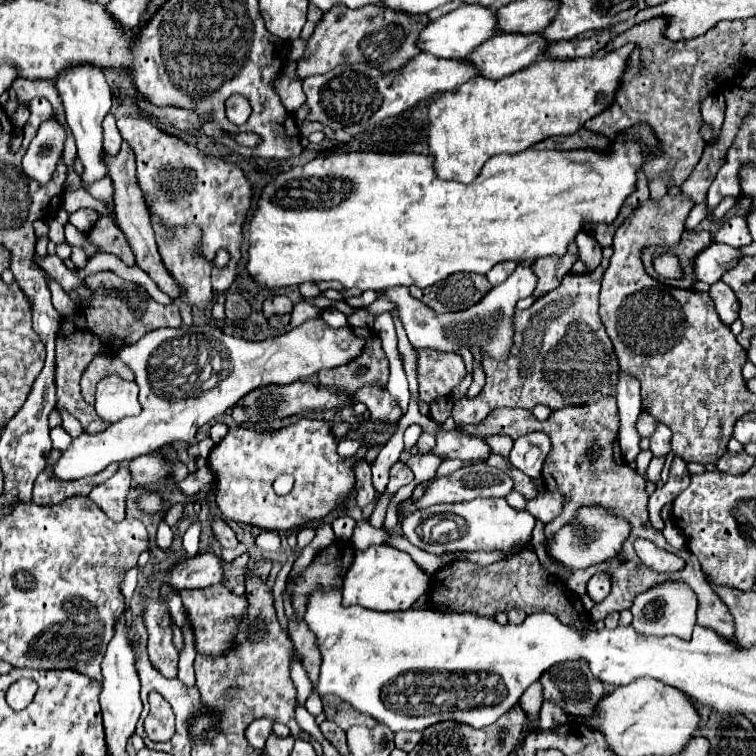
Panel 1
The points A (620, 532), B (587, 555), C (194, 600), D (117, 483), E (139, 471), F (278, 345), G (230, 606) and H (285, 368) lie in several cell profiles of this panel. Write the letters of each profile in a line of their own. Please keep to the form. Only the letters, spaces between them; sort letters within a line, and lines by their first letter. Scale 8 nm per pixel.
A B
C G
D
E
F H

